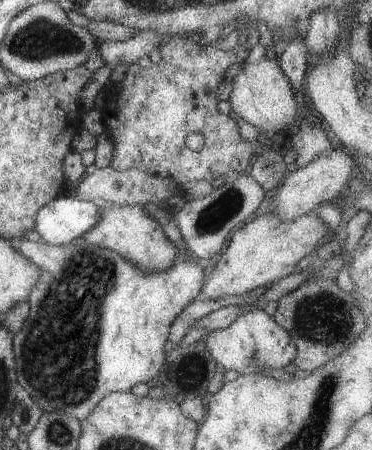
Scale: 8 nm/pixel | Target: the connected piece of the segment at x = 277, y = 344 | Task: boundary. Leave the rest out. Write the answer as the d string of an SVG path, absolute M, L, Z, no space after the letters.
M261 309L242 313L226 327L210 331L206 334L206 344L218 366L221 365L226 371L234 370L238 375L281 369L290 363L296 354L292 337L273 316L267 316Z

